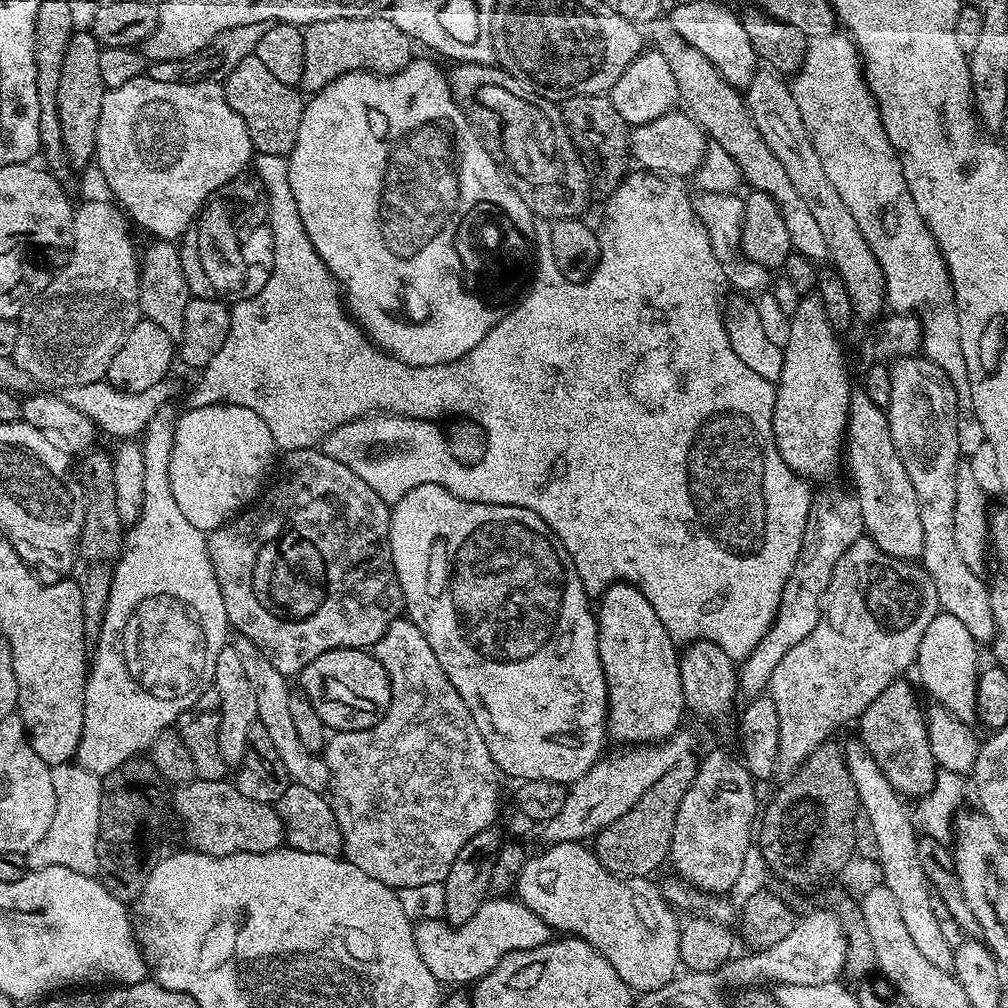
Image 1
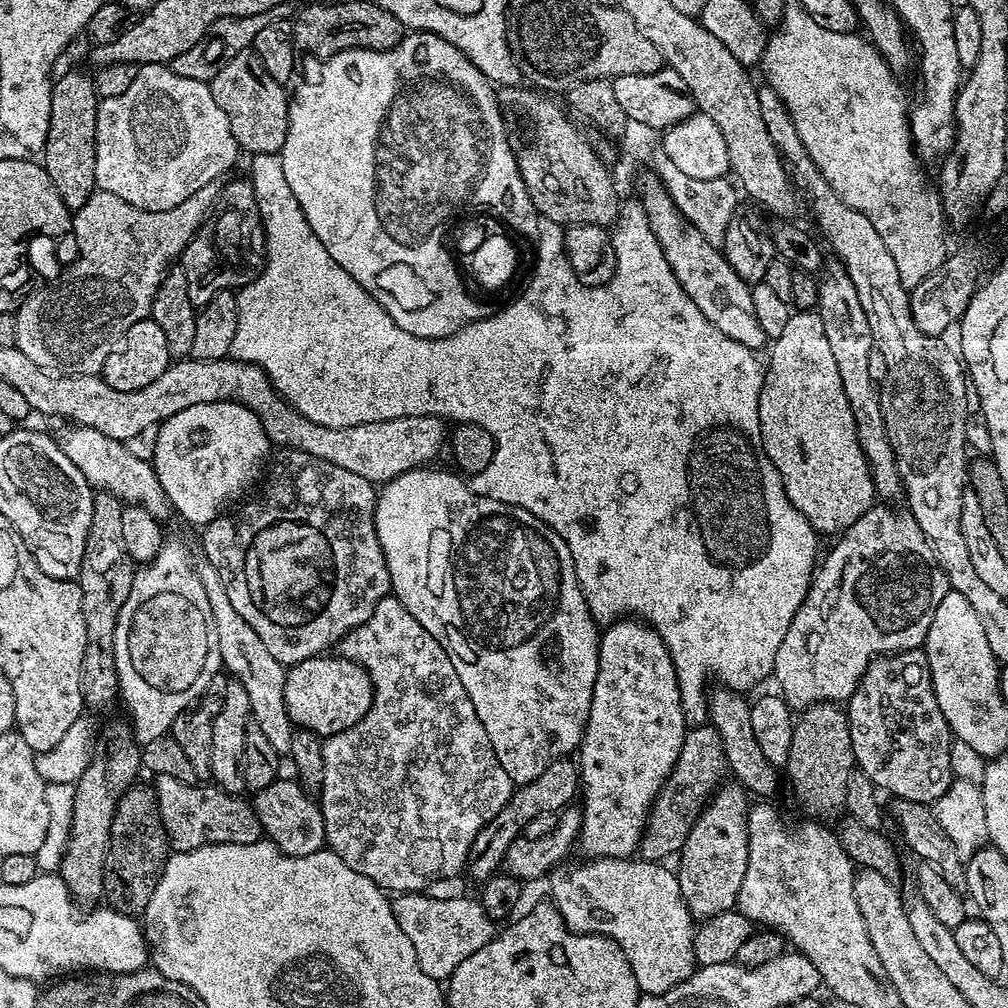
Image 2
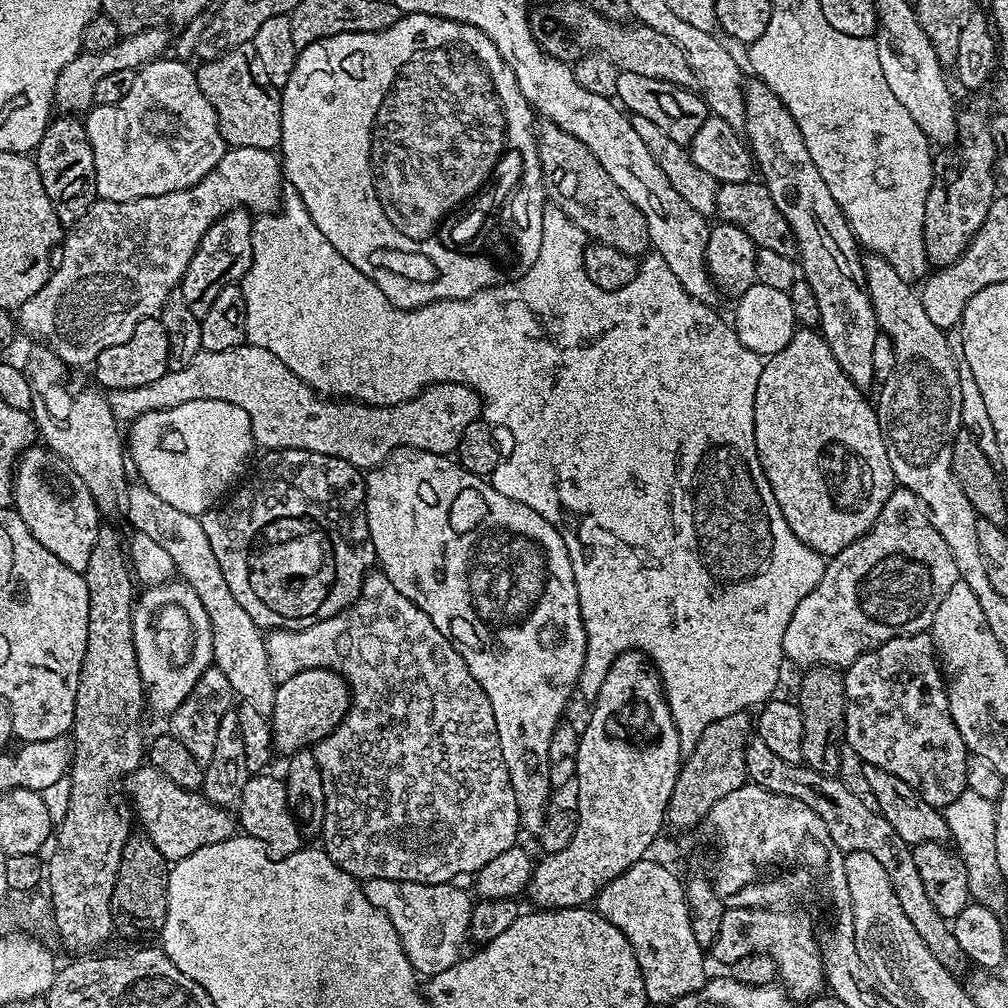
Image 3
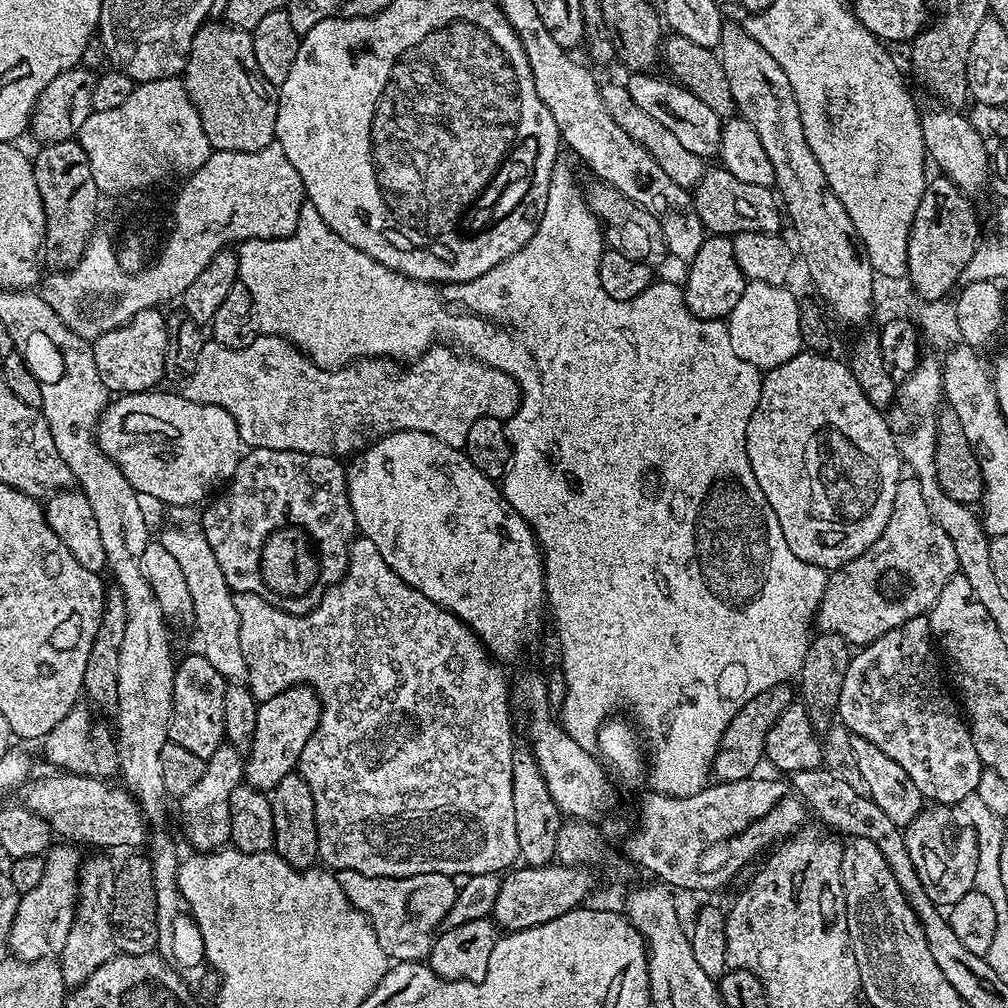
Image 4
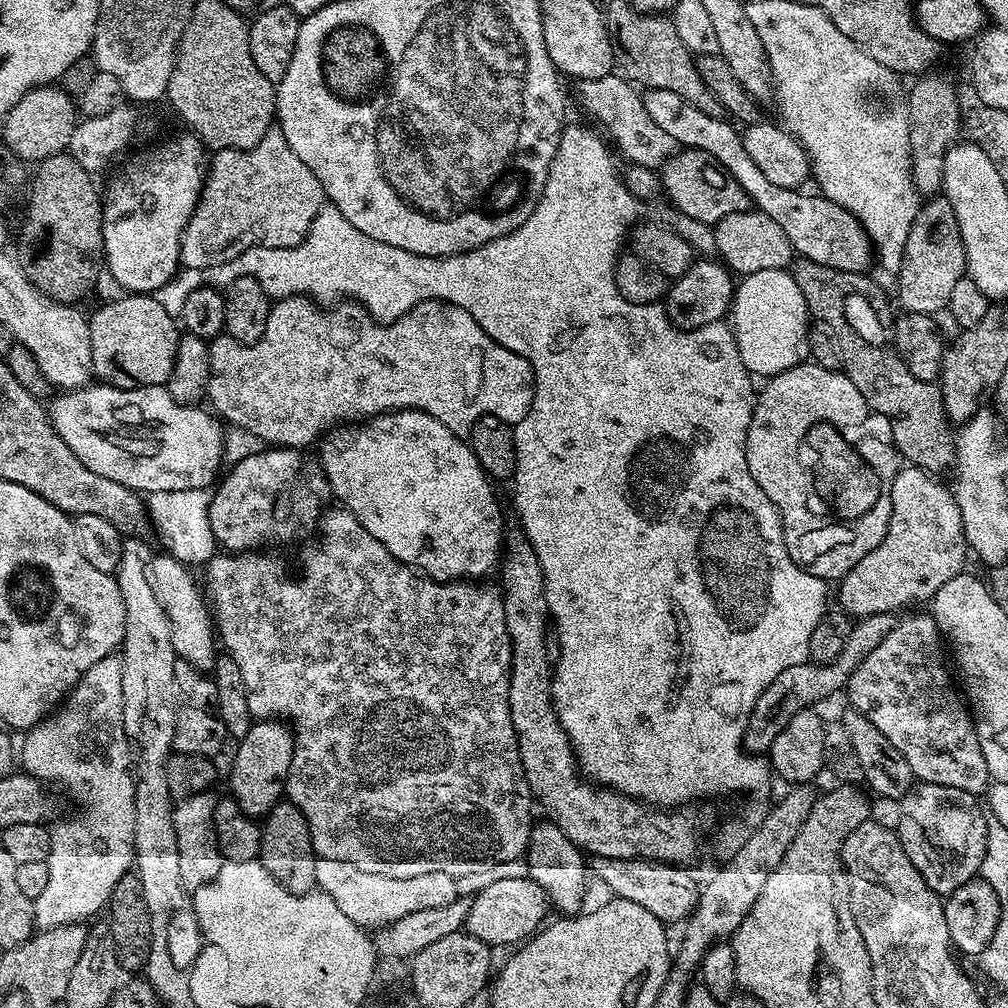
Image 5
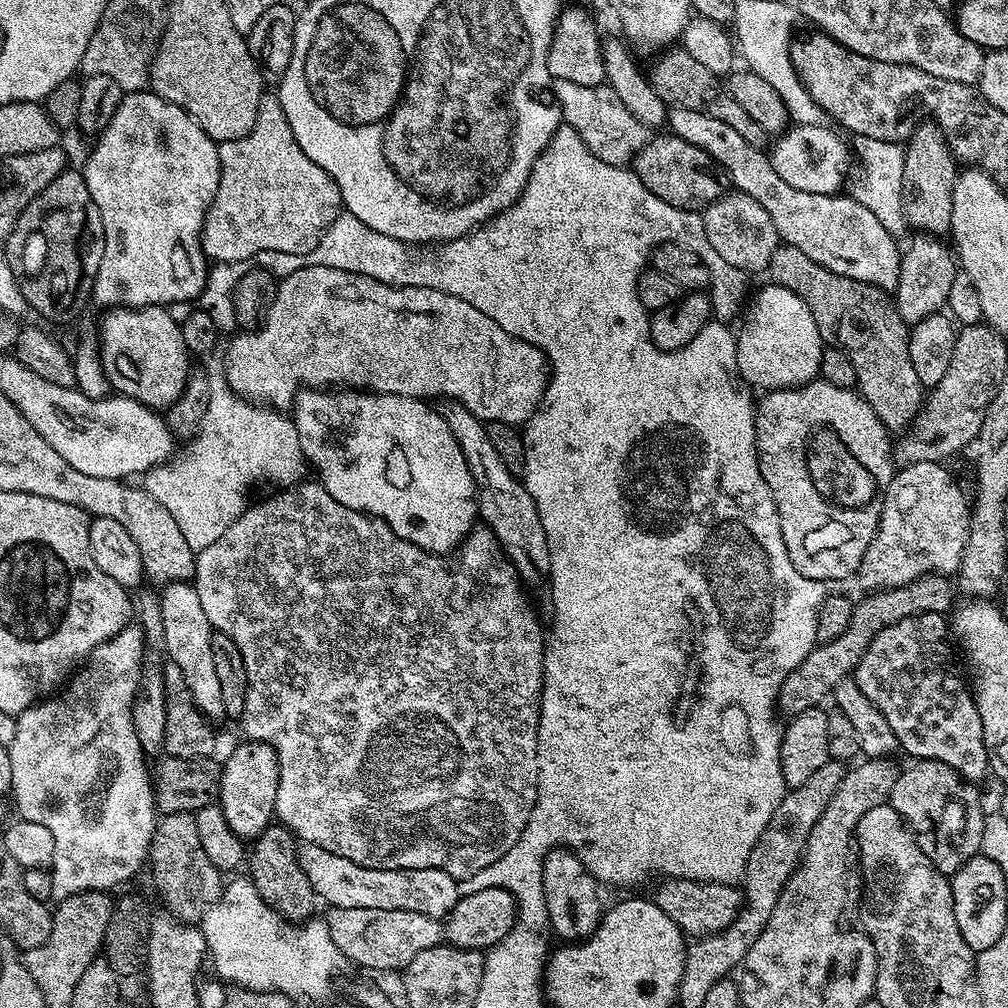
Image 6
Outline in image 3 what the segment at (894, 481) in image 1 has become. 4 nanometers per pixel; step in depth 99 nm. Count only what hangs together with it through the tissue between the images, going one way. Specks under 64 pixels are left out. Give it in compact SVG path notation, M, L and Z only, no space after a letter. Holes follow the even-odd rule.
M752 78L744 85L744 101L746 102L746 118L742 129L746 142L750 147L755 167L762 175L762 183L770 190L770 198L774 198L774 206L782 210L782 218L790 222L790 230L794 230L794 238L798 242L798 264L802 269L802 278L810 282L810 290L814 290L814 298L818 298L818 314L820 315L819 333L830 346L834 358L838 358L838 366L861 390L868 390L874 384L874 338L878 335L878 325L872 299L868 296L868 285L862 259L862 248L856 235L852 233L846 214L834 202L834 194L830 194L826 181L818 166L814 166L814 158L810 158L808 138L805 129L792 117L787 103L781 93L771 88L771 83L760 78Z

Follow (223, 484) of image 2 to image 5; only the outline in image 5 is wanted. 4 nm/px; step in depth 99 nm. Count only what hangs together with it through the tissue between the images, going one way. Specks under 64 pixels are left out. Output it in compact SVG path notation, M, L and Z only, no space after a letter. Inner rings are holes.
M96 382L56 395L60 396L53 398L46 411L58 438L74 450L82 466L94 470L94 474L102 474L102 478L111 478L113 482L147 494L162 490L205 489L208 483L213 483L216 471L217 474L221 471L225 434L221 421L211 411L203 412L203 407L174 402L167 387L155 384L145 388L114 388L111 384Z

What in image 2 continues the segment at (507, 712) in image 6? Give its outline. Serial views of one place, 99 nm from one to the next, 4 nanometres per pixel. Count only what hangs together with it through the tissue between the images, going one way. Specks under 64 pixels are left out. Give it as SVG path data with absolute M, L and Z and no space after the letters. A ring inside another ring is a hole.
M391 594L384 596L382 602L374 606L374 614L370 614L367 622L343 636L338 641L338 652L339 655L362 666L366 674L370 674L372 705L366 718L350 726L350 730L342 730L324 740L322 750L324 777L318 789L318 803L326 826L324 838L327 847L336 852L338 858L342 858L346 866L350 866L350 870L358 870L358 874L366 874L366 878L370 878L379 888L389 893L424 892L431 889L428 888L431 884L436 884L439 880L448 880L451 876L465 871L474 838L478 838L486 822L494 819L498 810L506 806L506 802L512 797L514 785L506 774L506 770L502 770L502 762L498 762L498 754L494 754L494 746L490 746L490 738L486 730L482 730L482 722L478 722L474 702L470 702L470 694L466 694L466 686L462 686L462 678L458 678L458 670L454 670L454 662L450 662L444 647L430 634L426 634L426 630L422 630L418 618L414 618L414 614L410 614L410 610L406 610L406 606L402 606L402 602L398 602L395 596Z

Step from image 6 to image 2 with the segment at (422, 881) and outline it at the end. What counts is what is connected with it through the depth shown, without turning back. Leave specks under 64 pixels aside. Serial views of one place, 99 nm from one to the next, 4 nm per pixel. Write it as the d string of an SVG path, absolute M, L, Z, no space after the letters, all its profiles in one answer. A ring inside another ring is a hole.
M402 892L399 893L392 900L392 913L394 918L398 918L398 926L402 926L402 931L406 933L406 938L410 938L410 946L414 946L414 954L418 954L418 962L422 966L422 970L426 974L430 974L430 978L439 980L441 982L447 981L448 977L451 976L453 970L459 966L462 962L466 962L466 958L470 958L470 954L474 954L476 950L482 950L482 946L486 946L492 941L493 936L498 932L497 925L488 916L488 911L481 906L479 899L472 898L472 900L467 900L464 896L452 896L447 900L444 896L428 896L432 894L425 894L424 892Z

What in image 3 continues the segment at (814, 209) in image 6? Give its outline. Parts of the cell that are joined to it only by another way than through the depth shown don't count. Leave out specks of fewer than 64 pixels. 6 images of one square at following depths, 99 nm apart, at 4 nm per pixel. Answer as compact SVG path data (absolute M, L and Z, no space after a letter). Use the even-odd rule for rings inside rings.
M621 72L615 99L632 116L650 118L650 122L654 122L654 126L658 126L658 130L670 134L670 138L674 138L674 142L688 146L691 145L694 136L698 134L698 130L702 130L702 122L706 122L706 118L710 115L703 95L697 94L695 91L692 93L692 91L691 87L679 88L676 84L658 78L645 78L643 74Z

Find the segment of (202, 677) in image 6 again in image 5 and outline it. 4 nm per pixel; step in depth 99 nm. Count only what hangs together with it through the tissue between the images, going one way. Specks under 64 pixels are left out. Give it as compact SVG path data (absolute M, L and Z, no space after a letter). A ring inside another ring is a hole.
M167 554L153 555L148 562L150 590L154 590L154 598L158 598L162 610L166 610L166 618L170 622L170 642L177 657L190 662L190 666L200 672L208 674L216 667L218 636L214 631L214 622L201 587L199 590L196 586L192 572L193 569L189 565Z

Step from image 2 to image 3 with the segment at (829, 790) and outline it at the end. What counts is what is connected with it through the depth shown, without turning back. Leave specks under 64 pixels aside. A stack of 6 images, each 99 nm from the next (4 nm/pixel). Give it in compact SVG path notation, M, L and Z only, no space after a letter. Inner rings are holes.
M812 666L805 672L808 673L800 680L800 697L798 697L802 714L802 761L816 772L836 774L840 771L840 749L845 743L844 672L827 666Z

